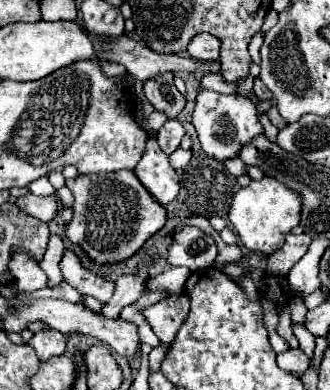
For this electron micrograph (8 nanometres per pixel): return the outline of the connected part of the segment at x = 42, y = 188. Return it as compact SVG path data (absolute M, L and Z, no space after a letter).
M41 177L41 179L37 179L37 181L33 181L33 185L29 185L29 191L33 193L33 195L55 195L55 189L53 189L53 185L49 183L49 179L47 177Z

